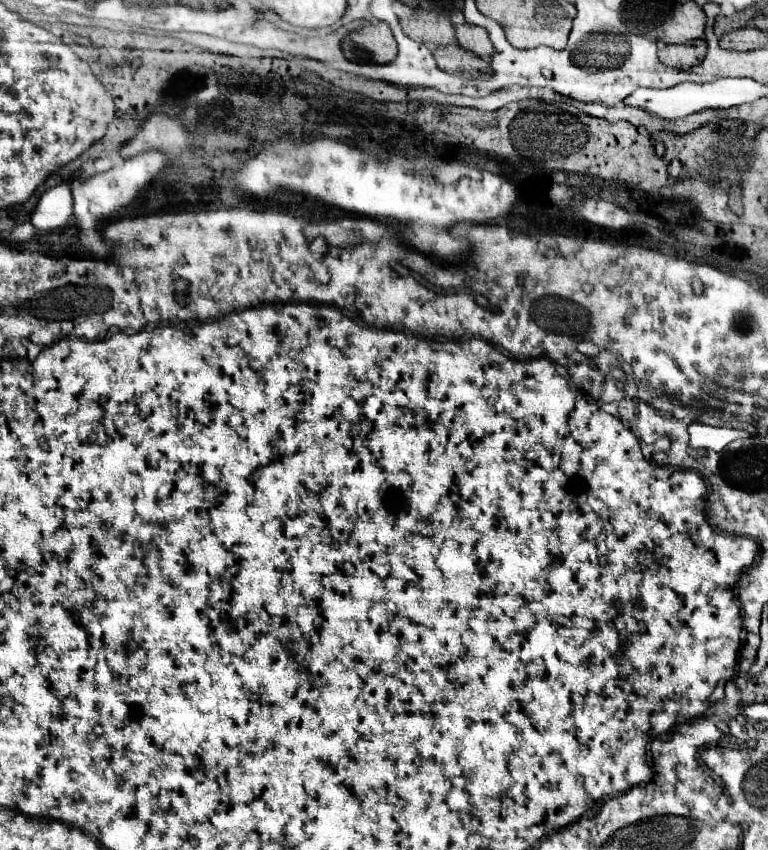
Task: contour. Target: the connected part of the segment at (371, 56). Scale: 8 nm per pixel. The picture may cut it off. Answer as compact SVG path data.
M375 22L351 32L345 36L341 48L345 58L363 64L387 64L393 62L397 54L397 42L385 22Z

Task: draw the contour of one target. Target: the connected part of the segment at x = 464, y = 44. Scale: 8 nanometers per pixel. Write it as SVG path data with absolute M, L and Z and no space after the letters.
M461 24L461 26L455 26L455 32L457 32L459 46L473 52L475 56L491 58L491 54L495 52L487 30L479 28L479 26L471 26L471 24Z

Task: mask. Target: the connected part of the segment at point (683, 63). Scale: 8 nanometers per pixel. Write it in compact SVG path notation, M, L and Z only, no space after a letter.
M695 40L689 44L673 44L659 50L659 60L665 66L671 66L677 70L689 70L705 58L705 50L707 50L705 40Z

